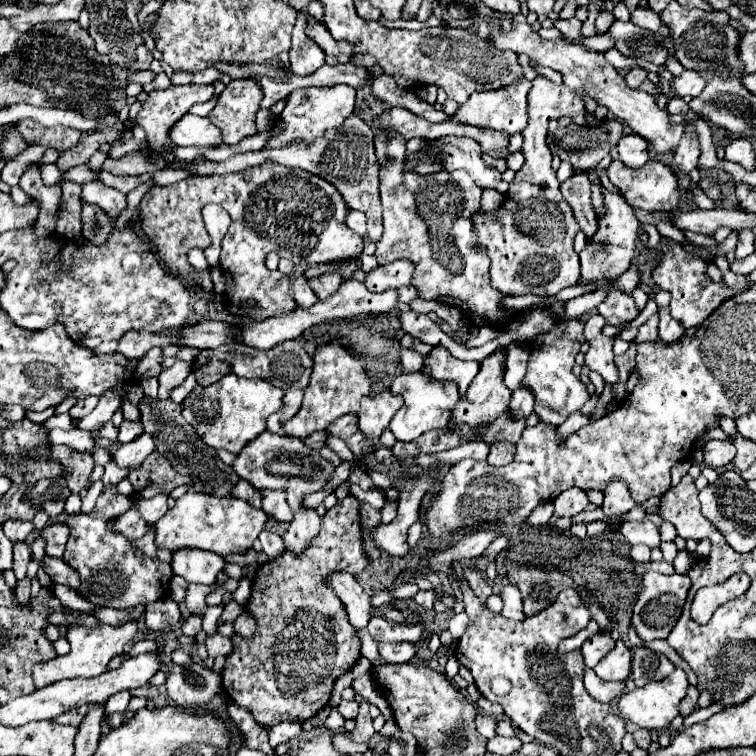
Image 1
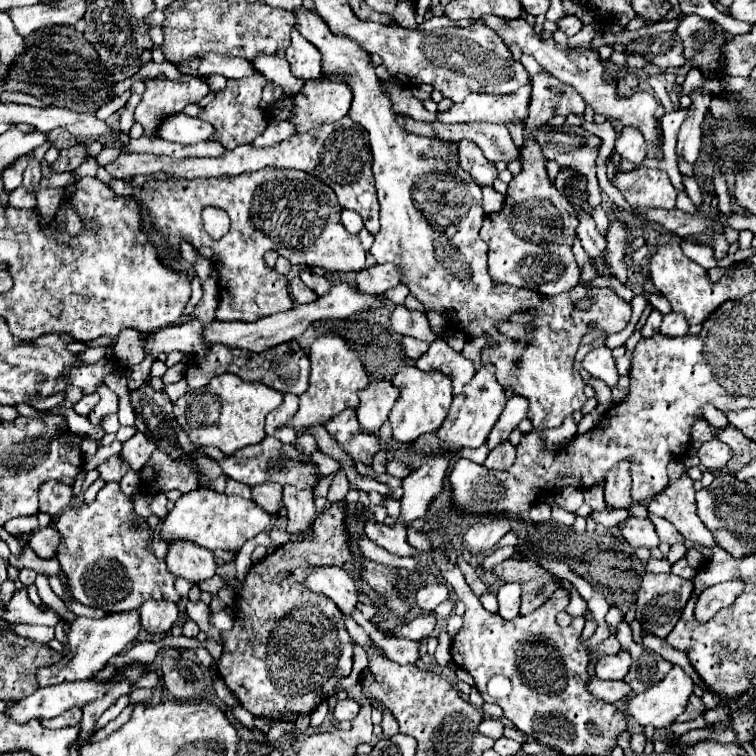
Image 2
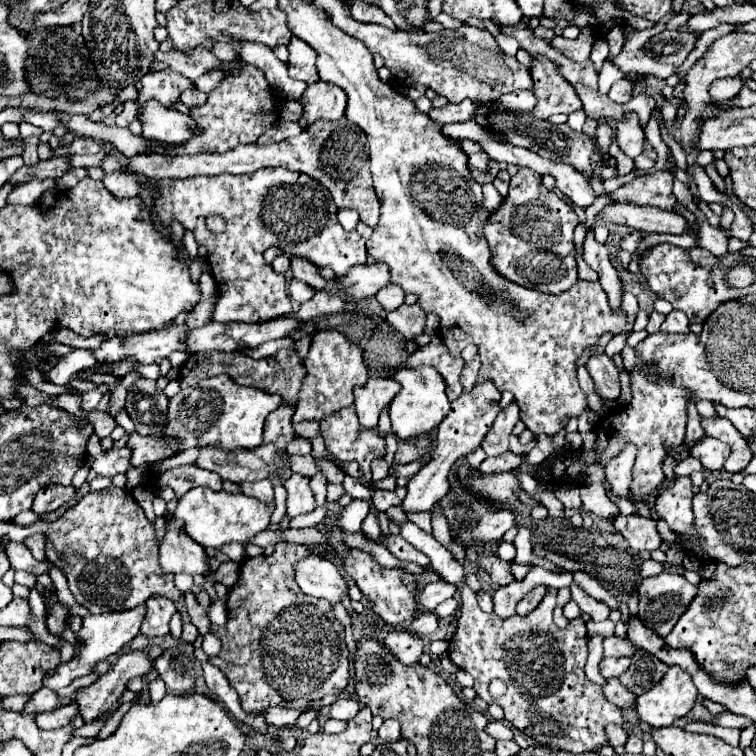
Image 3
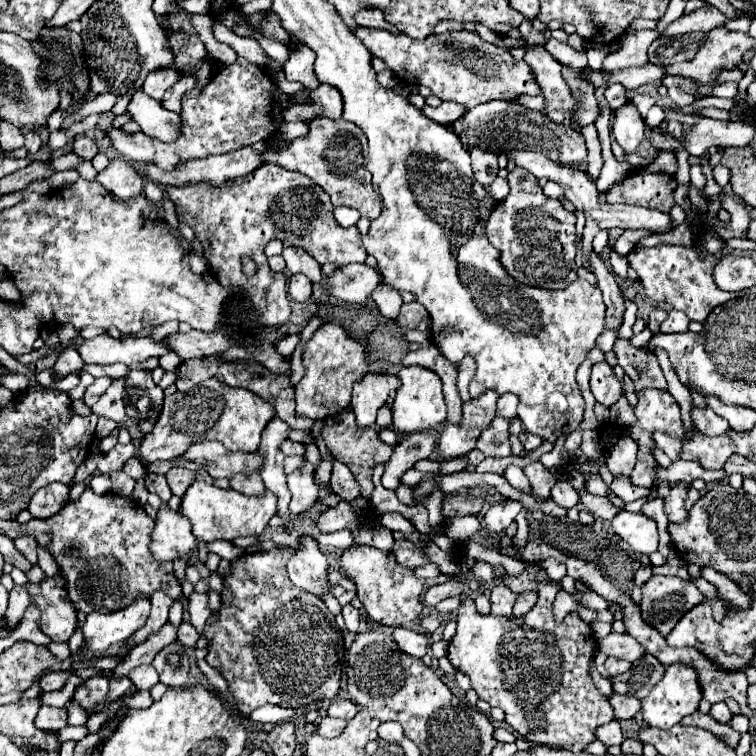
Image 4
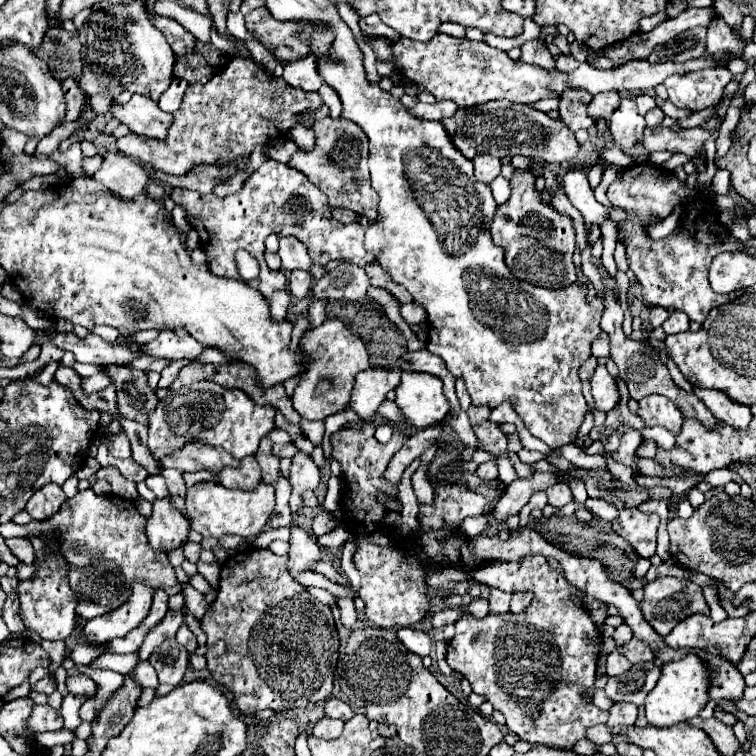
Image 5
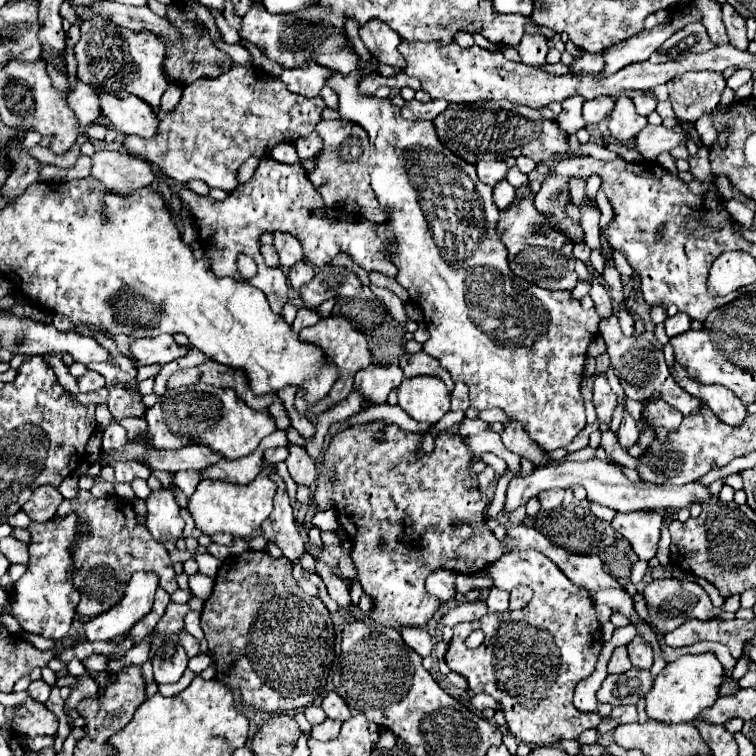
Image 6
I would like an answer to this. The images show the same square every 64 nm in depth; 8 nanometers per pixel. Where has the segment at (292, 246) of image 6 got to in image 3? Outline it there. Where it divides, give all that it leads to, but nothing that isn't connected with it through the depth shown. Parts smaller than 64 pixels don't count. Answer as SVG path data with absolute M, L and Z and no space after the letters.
M292 258L292 274L294 274L298 280L304 280L306 284L310 284L314 290L324 290L324 286L326 286L326 280L318 274L316 266L310 264L308 260Z

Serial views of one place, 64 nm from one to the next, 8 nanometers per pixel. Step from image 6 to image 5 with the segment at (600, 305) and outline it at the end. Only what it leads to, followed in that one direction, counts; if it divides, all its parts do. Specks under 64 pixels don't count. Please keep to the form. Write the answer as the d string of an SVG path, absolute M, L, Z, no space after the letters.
M588 242L586 244L586 248L584 248L584 252L580 254L582 256L582 272L584 272L584 276L586 278L590 278L590 282L594 284L594 288L596 288L596 296L598 298L602 298L602 280L600 280L600 270L592 264L592 244Z

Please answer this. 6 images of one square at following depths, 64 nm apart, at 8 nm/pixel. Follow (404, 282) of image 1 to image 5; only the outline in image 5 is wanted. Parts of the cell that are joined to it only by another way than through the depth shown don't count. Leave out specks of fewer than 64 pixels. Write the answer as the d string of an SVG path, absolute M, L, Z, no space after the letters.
M338 264L334 270L326 272L312 288L316 298L328 298L328 300L348 300L348 302L360 302L364 300L368 288L370 288L370 276L364 268L356 264Z

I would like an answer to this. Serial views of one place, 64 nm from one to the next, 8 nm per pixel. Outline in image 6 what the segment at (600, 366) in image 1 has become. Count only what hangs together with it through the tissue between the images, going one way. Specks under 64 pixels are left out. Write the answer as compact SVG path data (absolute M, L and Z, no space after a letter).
M596 374L594 376L594 406L596 406L596 414L598 414L600 424L610 422L616 404L618 404L618 398L612 392L606 374Z

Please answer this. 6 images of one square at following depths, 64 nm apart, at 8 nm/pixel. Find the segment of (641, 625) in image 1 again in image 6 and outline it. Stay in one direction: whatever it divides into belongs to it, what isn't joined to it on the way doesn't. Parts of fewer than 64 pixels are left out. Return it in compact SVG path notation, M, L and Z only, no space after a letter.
M676 578L654 580L646 586L644 598L646 598L646 608L652 618L652 624L660 634L672 632L674 628L678 628L680 624L684 624L690 618L698 618L698 620L716 618L716 608L712 606L706 590L702 586L698 586L696 582L686 582L686 580L676 580Z

